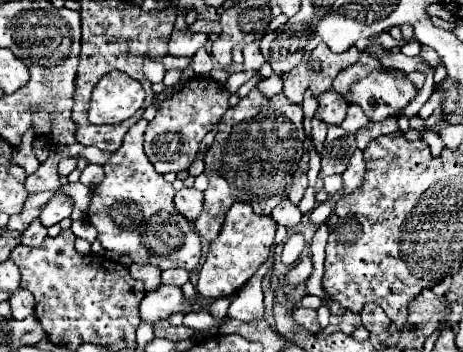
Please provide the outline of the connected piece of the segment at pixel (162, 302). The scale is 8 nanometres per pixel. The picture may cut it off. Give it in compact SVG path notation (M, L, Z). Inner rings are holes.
M160 285L154 291L146 293L142 303L140 303L140 319L146 323L156 323L159 320L166 320L174 311L196 311L202 305L196 301L192 309L188 309L188 305L182 299L182 291L180 287L174 285Z

